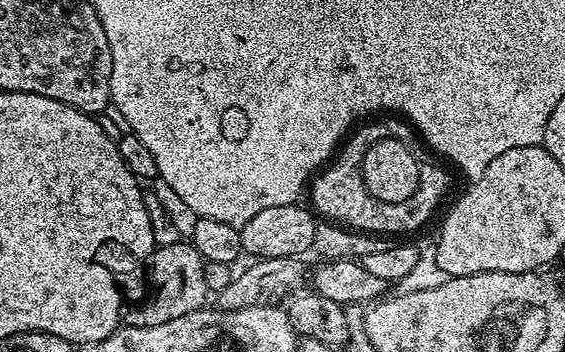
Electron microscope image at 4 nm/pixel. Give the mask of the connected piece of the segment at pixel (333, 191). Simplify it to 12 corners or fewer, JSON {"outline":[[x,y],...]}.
{"outline":[[340,148],[315,173],[310,204],[341,228],[400,238],[448,192],[447,167],[421,163],[406,202],[382,202]]}

